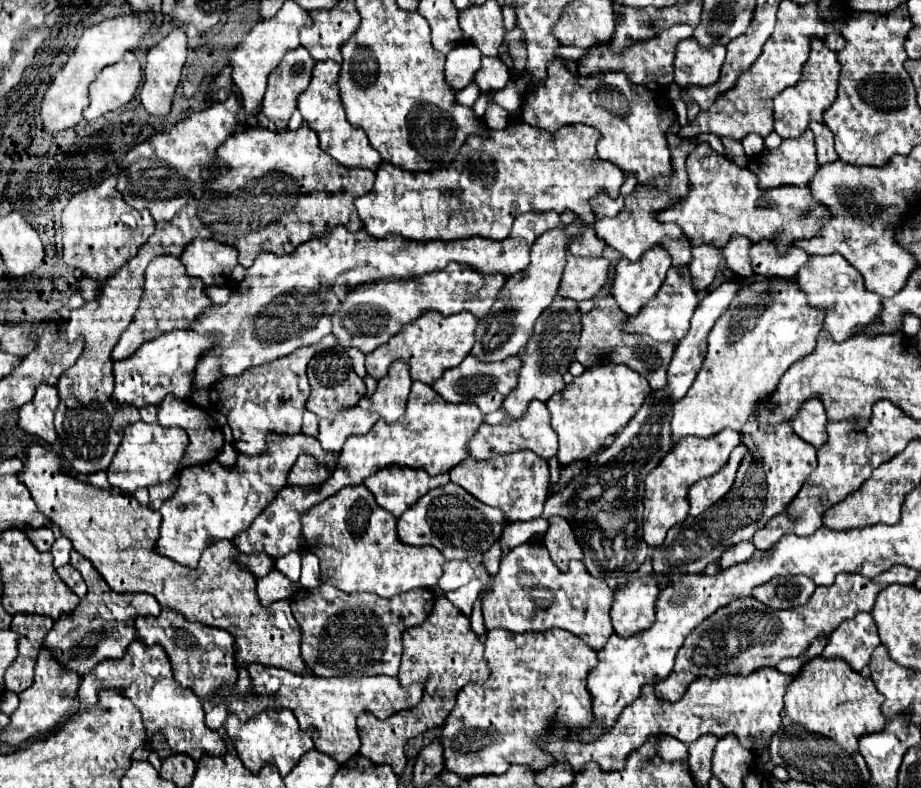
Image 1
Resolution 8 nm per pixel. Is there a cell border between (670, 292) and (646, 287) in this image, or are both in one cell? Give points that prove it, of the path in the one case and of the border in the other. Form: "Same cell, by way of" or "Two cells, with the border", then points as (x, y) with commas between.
Two cells, with the border (629, 317), (638, 315), (641, 307), (644, 307), (648, 300), (656, 297), (657, 291), (662, 287), (666, 279), (668, 270), (673, 265)

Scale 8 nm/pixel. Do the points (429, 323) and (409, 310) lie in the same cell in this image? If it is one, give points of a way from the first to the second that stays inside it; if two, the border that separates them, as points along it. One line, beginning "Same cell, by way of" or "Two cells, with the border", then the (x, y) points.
Two cells, with the border (387, 343), (392, 336), (399, 334), (404, 329), (404, 326), (415, 322), (428, 310), (436, 311), (445, 317), (453, 316), (460, 312), (467, 312)

